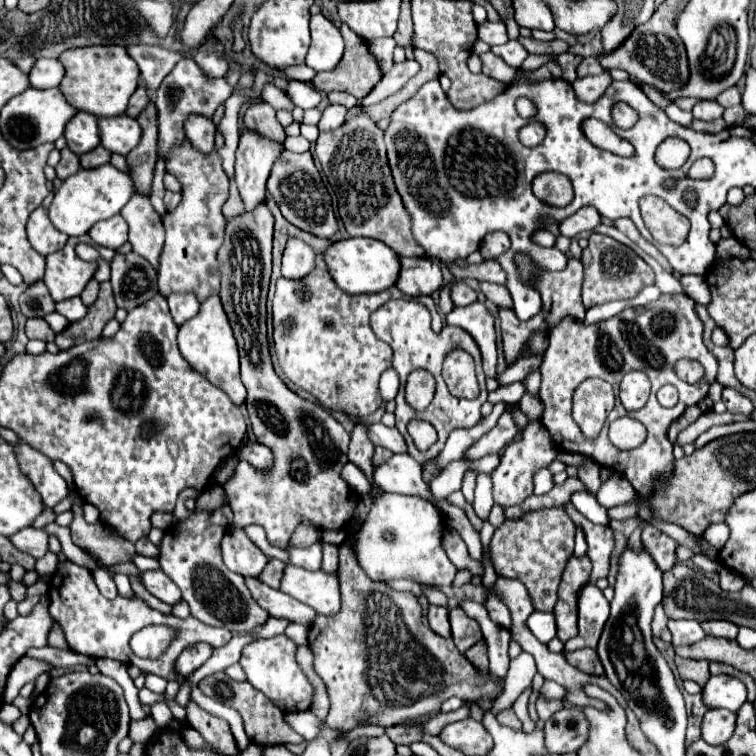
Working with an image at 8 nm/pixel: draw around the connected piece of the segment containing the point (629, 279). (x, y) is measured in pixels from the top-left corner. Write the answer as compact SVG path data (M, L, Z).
M601 234L589 236L589 246L583 250L581 262L585 268L583 286L581 286L581 296L583 296L585 308L591 308L595 304L605 304L611 300L633 298L643 286L649 286L655 282L653 270L631 248L627 248L621 242L615 242L607 236L601 236Z

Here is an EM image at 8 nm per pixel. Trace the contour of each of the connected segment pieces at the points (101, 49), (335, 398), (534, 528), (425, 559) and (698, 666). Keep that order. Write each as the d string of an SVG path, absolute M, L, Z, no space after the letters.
M85 46L73 48L59 56L67 72L61 82L61 92L81 112L103 116L119 116L127 110L127 102L139 84L139 66L123 46Z
M323 254L317 256L315 268L311 274L299 280L289 280L289 278L279 278L277 280L277 292L273 298L273 340L275 340L275 350L279 356L281 370L285 376L295 382L299 388L307 390L313 394L325 408L339 408L341 412L347 412L349 416L367 416L373 414L381 404L379 396L379 376L383 370L391 366L391 346L383 344L379 340L371 326L369 326L369 316L389 302L391 298L401 298L401 292L391 286L379 294L359 294L351 296L343 292L329 276L327 264L323 260Z
M565 506L531 510L517 520L505 518L505 522L495 530L489 542L491 562L497 576L515 578L525 584L533 598L535 610L551 612L557 602L557 586L561 582L563 568L573 556L573 538L575 524L565 512Z
M383 494L375 500L367 520L351 534L359 564L371 580L407 578L427 586L450 586L455 578L455 566L441 548L443 524L439 510L427 500L403 494Z
M675 656L675 666L683 680L695 680L699 686L705 686L705 682L709 680L709 662L707 660L691 660L691 658Z

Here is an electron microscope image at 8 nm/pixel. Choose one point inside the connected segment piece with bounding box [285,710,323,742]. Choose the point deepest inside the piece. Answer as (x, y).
(306, 723)

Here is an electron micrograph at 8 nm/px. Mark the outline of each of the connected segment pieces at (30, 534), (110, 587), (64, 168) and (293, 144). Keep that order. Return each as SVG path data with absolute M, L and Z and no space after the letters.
M23 528L21 532L9 536L9 540L13 542L13 546L17 546L19 550L27 552L29 556L33 558L41 558L45 556L49 550L47 550L47 532L43 530L37 530L37 528Z
M103 568L95 570L95 572L93 572L93 576L95 576L95 582L97 582L97 586L99 586L99 592L101 592L105 598L109 598L109 600L117 598L115 582L109 578L109 574L107 574Z
M63 148L63 150L61 150L61 162L55 166L57 178L59 178L59 180L65 180L65 178L69 178L71 174L75 174L79 168L81 168L79 156L73 154L69 148Z
M289 136L285 140L285 150L291 150L291 152L307 152L309 150L309 142L303 138L303 136Z

